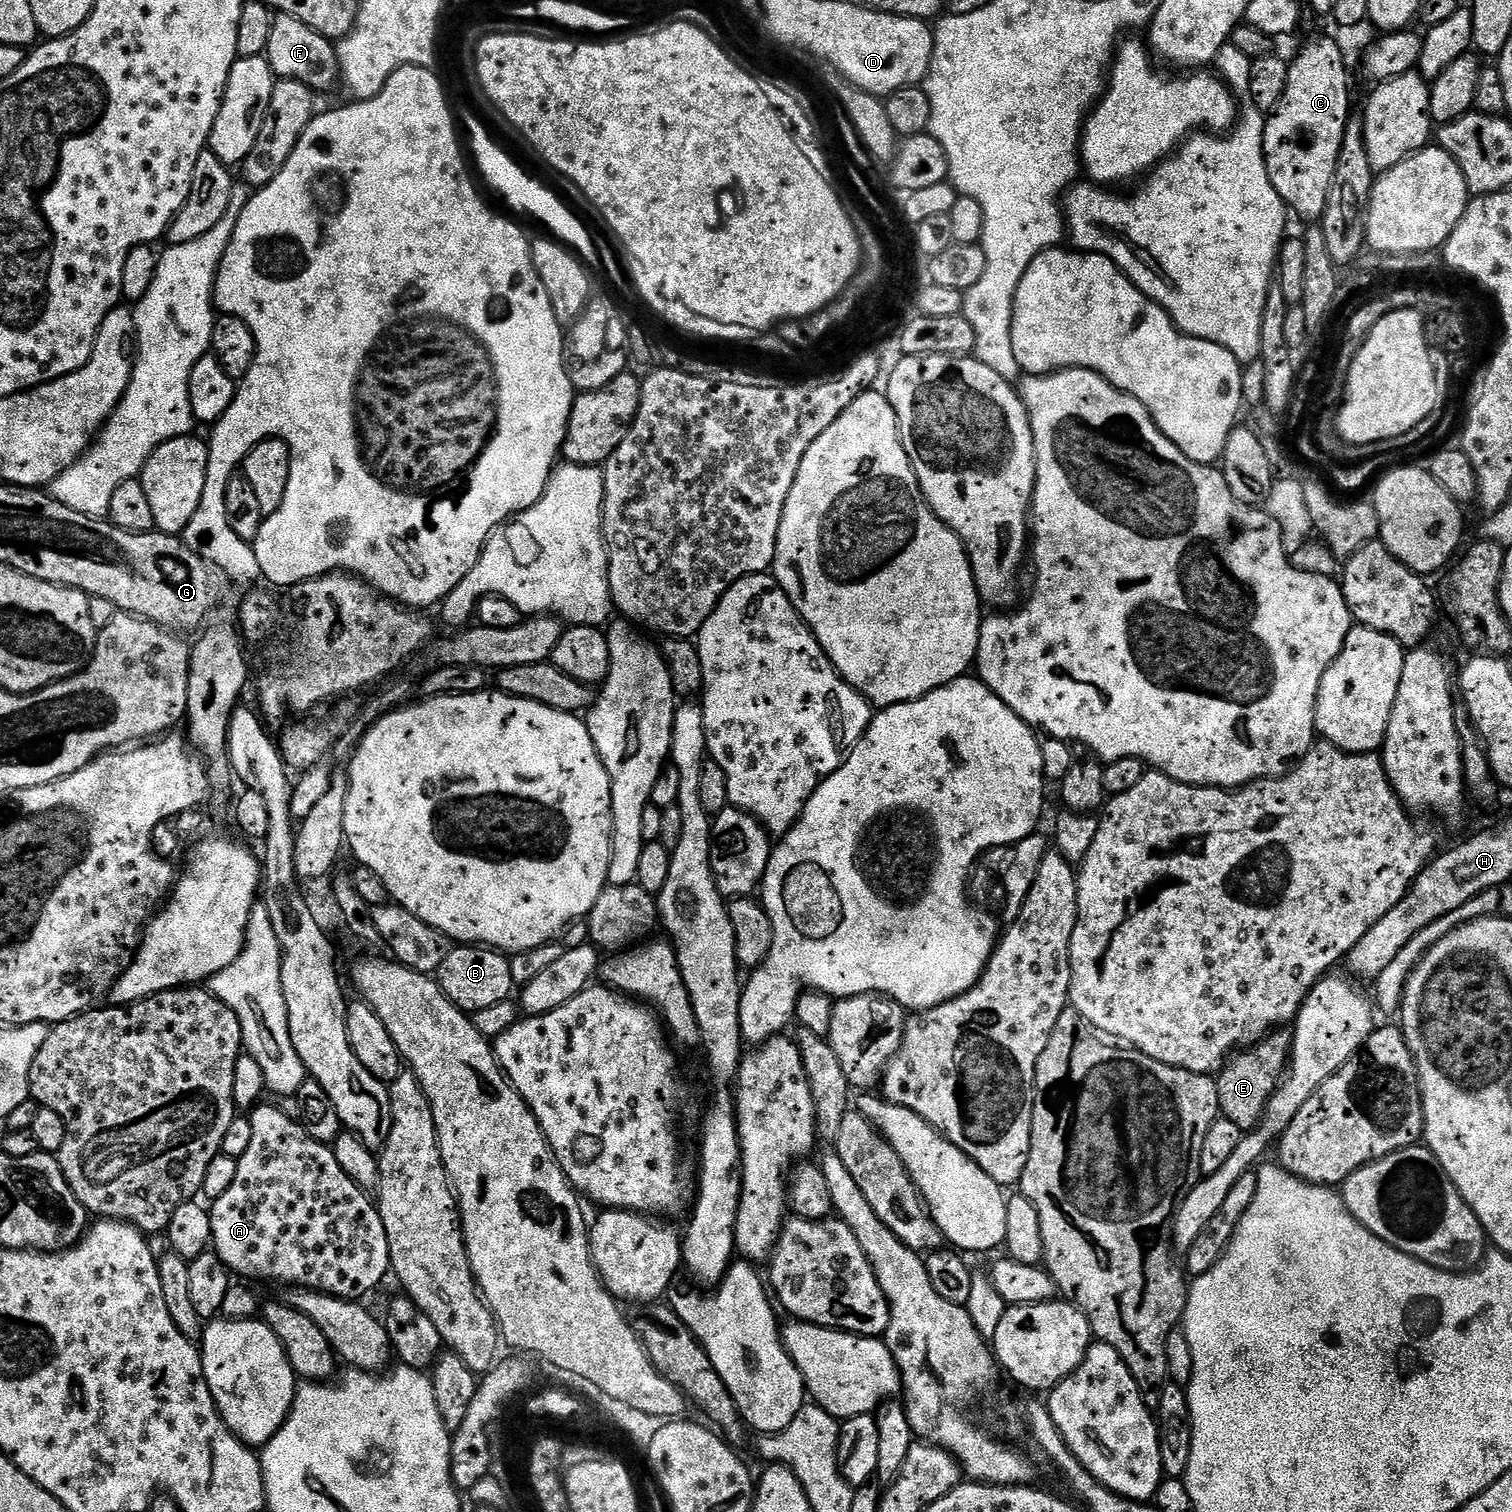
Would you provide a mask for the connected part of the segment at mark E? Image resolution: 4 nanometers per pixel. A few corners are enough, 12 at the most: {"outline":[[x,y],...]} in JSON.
{"outline":[[1273,1030],[1214,1076],[1220,1116],[1251,1132],[1285,1075],[1292,1034]]}

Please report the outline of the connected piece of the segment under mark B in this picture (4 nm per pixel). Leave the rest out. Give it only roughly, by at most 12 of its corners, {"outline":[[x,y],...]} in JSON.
{"outline":[[449,947],[434,979],[465,1014],[514,992],[509,957]]}

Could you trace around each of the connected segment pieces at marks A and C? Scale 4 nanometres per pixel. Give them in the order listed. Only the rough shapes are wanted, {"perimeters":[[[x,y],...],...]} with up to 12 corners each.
{"perimeters":[[[251,1109],[210,1204],[237,1277],[359,1301],[379,1207],[291,1115]],[[1328,36],[1291,57],[1264,122],[1266,174],[1293,217],[1326,210],[1348,125]]]}

